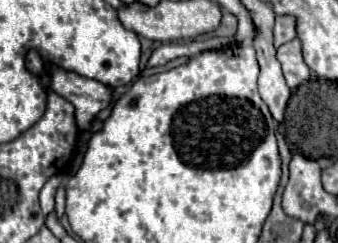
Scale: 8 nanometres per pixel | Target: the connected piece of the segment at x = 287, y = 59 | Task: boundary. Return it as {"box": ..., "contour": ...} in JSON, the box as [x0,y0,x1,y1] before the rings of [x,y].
{"box":[277,38,309,88],"contour":[[[295,38],[283,46],[277,48],[277,60],[283,66],[283,76],[289,84],[289,88],[297,88],[299,84],[303,84],[305,80],[309,80],[309,68],[303,62],[301,56],[301,40]]]}

